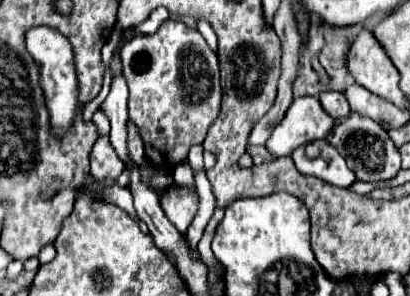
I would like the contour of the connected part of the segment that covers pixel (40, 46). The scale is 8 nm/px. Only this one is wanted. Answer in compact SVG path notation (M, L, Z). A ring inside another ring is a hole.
M32 27L26 35L26 49L34 57L34 61L40 65L40 83L46 95L48 111L50 111L50 121L54 127L54 133L60 135L64 129L70 127L70 121L76 111L76 75L74 75L74 65L72 65L72 47L68 39L48 27Z

